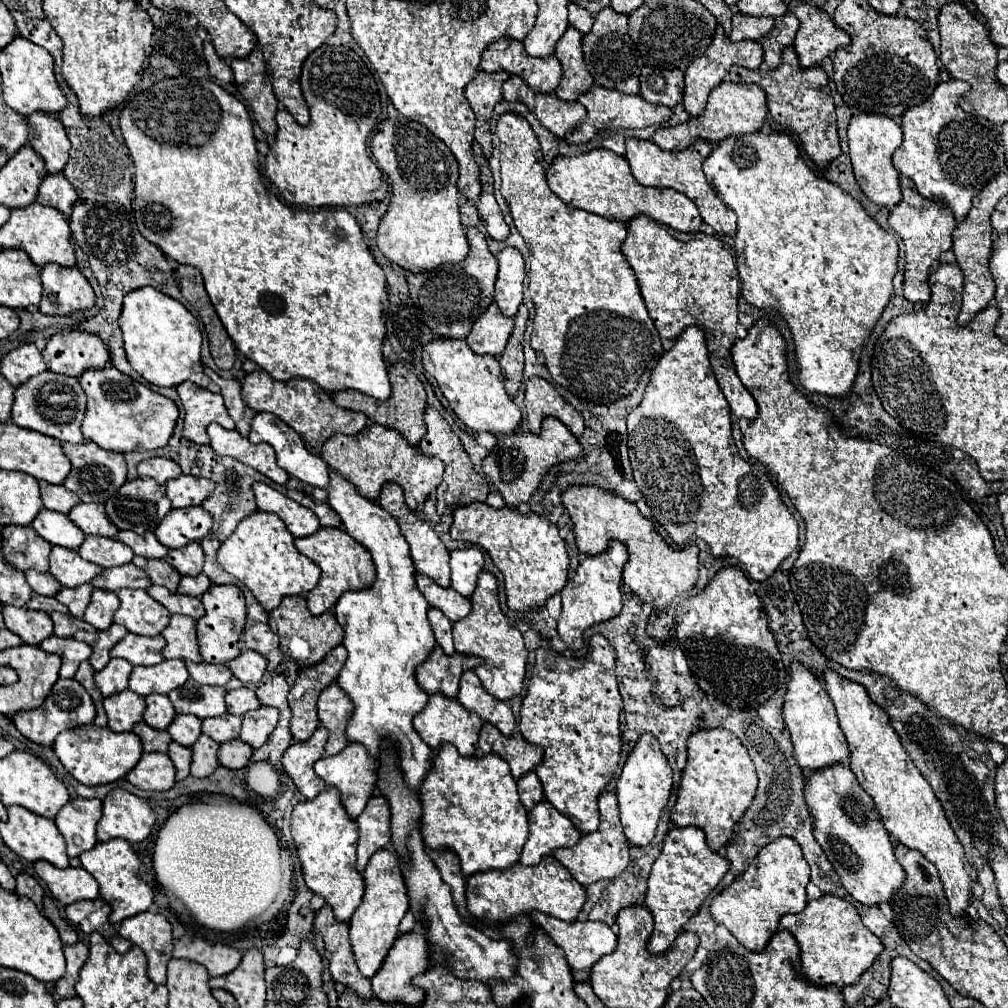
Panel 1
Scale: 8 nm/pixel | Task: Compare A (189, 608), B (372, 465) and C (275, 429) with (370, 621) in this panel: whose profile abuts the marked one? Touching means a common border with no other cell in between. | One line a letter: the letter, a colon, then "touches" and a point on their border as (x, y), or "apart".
A: apart
B: touches (353, 485)
C: touches (329, 479)

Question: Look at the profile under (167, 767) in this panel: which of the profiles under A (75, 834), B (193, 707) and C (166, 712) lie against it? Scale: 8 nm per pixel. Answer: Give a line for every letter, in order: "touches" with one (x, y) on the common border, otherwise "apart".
A: apart
B: apart
C: apart

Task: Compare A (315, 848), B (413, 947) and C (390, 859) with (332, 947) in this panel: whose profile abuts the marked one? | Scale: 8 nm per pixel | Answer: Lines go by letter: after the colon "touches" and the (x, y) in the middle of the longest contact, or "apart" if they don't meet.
A: touches (334, 916)
B: touches (371, 988)
C: touches (353, 955)

